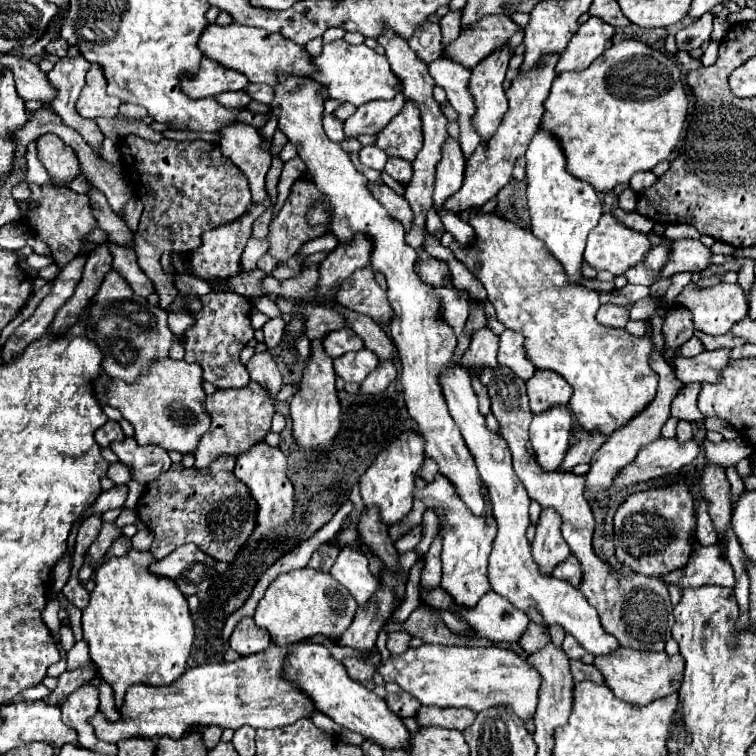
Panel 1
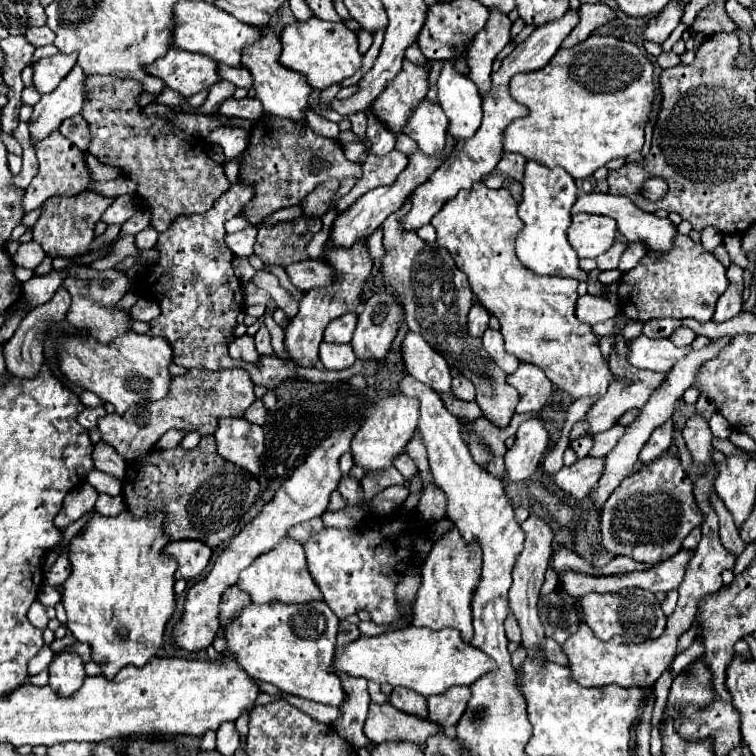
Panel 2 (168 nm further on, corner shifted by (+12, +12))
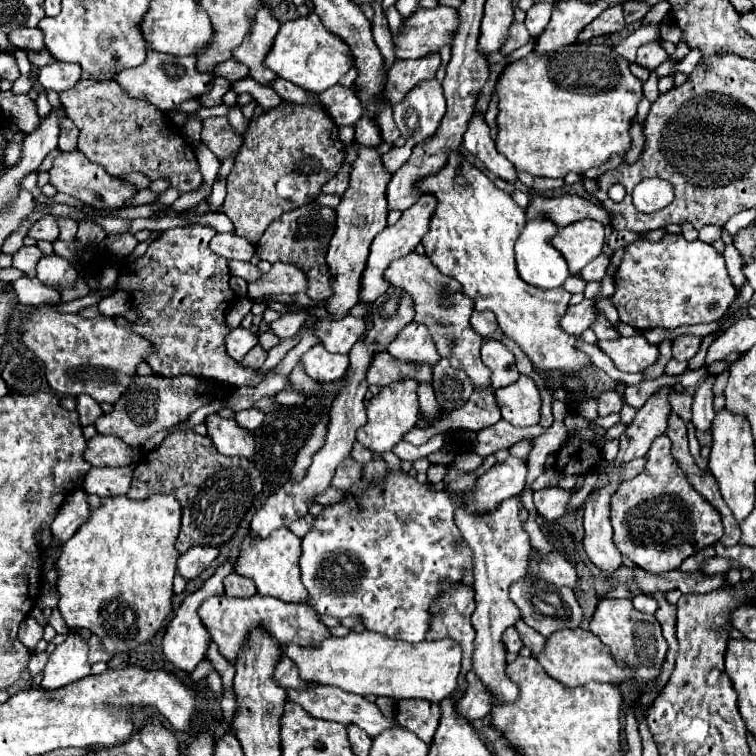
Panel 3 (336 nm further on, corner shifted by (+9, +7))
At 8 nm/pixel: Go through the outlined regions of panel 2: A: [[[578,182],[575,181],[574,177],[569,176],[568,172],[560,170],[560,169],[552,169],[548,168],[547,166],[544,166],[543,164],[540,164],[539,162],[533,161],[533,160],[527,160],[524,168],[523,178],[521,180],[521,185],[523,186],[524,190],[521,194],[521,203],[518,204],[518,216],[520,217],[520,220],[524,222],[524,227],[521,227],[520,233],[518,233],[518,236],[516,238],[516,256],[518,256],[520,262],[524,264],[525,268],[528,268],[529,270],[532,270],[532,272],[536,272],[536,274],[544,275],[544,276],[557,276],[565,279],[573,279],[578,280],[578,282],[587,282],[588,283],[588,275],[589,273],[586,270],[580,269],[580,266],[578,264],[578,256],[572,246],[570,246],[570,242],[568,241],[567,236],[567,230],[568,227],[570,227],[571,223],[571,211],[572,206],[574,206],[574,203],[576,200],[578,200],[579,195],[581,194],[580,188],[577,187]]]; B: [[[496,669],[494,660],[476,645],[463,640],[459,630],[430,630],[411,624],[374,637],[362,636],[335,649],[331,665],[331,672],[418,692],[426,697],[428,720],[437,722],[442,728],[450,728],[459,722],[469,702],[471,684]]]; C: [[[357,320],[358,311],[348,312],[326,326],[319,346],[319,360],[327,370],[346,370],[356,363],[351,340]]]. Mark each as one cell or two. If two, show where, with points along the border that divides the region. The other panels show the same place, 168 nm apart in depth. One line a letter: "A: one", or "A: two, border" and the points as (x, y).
A: one
B: two, border (468, 687), (452, 686), (442, 693), (426, 697)
C: two, border (323, 342), (337, 343), (350, 343)

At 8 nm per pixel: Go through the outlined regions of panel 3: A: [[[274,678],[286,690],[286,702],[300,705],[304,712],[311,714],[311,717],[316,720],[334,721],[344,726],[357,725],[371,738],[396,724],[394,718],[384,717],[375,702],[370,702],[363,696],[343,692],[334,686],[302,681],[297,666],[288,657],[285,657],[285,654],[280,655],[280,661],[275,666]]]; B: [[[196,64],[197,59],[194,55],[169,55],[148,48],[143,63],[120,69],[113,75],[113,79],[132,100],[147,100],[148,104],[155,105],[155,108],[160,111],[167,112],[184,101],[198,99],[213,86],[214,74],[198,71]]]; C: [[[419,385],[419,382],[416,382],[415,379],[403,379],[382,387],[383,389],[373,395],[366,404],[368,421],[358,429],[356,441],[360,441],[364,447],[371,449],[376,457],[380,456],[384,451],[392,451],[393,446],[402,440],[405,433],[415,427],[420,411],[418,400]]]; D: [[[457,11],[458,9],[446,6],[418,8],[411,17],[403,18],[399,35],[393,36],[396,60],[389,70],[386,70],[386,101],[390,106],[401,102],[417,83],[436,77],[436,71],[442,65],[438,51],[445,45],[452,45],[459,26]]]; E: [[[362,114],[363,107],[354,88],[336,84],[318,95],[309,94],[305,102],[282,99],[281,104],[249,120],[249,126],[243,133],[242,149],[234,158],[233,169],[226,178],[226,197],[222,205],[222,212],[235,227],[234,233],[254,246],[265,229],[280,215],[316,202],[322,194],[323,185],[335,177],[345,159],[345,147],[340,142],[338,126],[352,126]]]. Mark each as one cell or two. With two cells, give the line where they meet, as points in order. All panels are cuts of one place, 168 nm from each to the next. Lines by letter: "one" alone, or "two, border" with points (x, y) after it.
A: two, border (316, 685), (301, 688), (286, 690)
B: one
C: one
D: two, border (437, 52), (431, 51), (413, 59), (396, 60)
E: two, border (317, 95), (316, 98), (337, 126)

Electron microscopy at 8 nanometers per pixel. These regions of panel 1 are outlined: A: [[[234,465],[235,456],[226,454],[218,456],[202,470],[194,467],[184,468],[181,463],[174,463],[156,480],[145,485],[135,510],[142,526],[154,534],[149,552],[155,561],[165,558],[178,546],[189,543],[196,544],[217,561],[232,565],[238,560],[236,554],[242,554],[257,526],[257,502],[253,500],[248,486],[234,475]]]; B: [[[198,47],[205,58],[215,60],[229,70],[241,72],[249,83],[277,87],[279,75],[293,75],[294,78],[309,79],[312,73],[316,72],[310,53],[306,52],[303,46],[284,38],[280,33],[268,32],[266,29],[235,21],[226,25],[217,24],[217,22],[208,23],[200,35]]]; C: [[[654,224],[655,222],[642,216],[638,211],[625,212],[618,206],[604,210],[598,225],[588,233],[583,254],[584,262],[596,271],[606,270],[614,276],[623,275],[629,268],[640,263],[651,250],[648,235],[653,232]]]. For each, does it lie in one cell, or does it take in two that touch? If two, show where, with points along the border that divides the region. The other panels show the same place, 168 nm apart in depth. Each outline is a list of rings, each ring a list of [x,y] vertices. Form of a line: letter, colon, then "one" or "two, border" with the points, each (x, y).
A: one
B: one
C: two, border (610, 209), (610, 212), (622, 223), (647, 235)

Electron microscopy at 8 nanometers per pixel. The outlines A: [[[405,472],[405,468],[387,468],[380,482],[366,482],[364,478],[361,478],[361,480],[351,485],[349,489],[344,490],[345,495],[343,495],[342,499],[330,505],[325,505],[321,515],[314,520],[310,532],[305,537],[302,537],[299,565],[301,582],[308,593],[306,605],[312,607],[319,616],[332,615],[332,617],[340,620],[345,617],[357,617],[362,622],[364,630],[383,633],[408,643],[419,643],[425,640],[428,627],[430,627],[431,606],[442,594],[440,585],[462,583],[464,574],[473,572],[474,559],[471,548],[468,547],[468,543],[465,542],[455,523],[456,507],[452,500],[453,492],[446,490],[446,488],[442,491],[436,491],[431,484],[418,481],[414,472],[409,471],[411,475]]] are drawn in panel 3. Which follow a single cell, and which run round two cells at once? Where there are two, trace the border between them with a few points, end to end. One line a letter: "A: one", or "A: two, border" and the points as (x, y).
A: one

